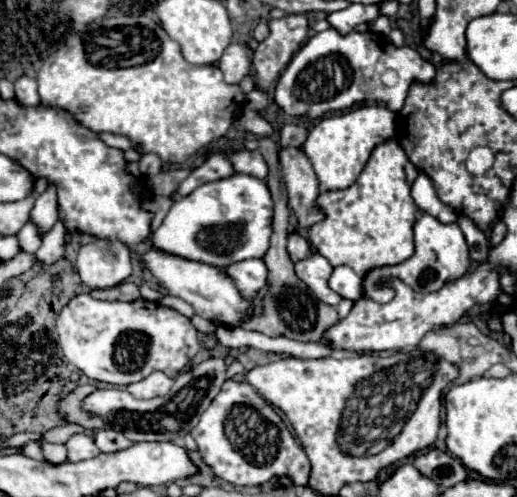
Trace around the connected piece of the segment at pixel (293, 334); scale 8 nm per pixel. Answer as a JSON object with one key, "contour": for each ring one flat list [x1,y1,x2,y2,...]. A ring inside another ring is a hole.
{"contour":[[264,139,264,141,260,141,258,151,264,155,264,159,268,163,270,175,266,179,266,185,274,199,274,221,272,221,270,249,264,255,264,263,268,267,268,285,254,299,254,315,244,319,240,327,250,329,250,331,260,331,270,337,284,335,284,337,296,339,296,341,320,341,324,337,324,331,338,321,338,313,336,313,336,307,318,303,318,299,310,293,308,285,304,285,294,273,294,263,290,261,288,251,286,251,290,209,288,209,288,197,286,197,286,193,280,185,280,177,278,177,278,147,274,143,270,143,268,139],[280,189,282,189,282,197,280,197]]}

